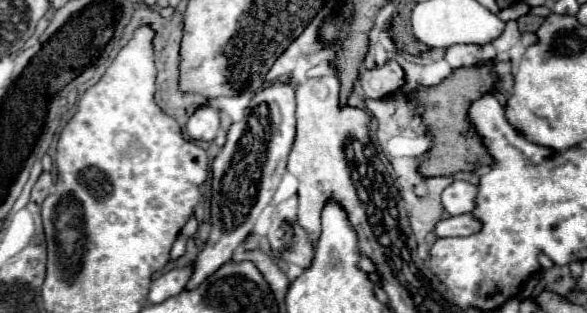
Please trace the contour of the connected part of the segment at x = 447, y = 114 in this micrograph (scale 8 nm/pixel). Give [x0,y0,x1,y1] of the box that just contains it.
[411,61,501,177]

